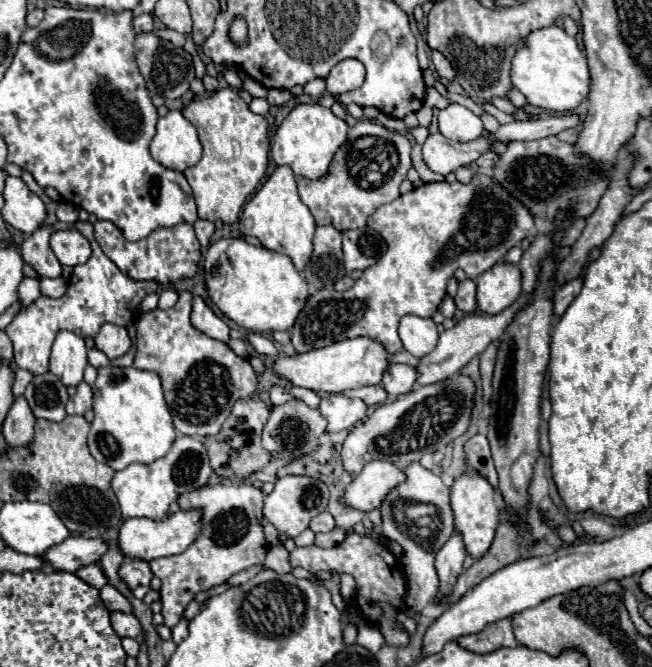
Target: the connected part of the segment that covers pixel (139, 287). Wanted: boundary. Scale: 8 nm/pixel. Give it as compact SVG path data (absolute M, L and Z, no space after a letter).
M78 220L74 226L86 236L86 240L92 246L90 260L86 264L74 266L74 272L68 280L68 290L62 298L50 298L42 294L6 326L6 334L14 344L16 366L26 368L34 374L48 372L48 356L58 332L70 330L78 336L94 338L104 322L128 326L138 318L144 296L158 290L158 282L154 280L132 280L126 274L122 274L118 266L100 250L98 242L94 240L94 230L90 222Z

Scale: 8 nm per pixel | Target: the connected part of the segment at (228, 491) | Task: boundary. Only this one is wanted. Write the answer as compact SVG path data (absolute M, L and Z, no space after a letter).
M218 484L202 490L182 494L180 508L200 506L204 510L204 526L198 540L182 554L158 558L150 562L154 576L160 578L160 600L164 624L174 628L182 618L186 606L198 592L206 592L230 580L230 576L250 568L262 566L268 544L262 534L262 500L264 492L252 484Z

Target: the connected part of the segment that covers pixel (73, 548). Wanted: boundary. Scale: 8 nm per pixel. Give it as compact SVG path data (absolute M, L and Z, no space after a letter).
M68 536L62 544L56 544L44 554L44 560L56 570L78 572L84 566L96 564L106 554L106 540Z

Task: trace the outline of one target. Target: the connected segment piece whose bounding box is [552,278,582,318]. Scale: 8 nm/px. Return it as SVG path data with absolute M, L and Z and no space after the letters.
M576 278L576 280L570 280L568 284L564 284L562 288L558 288L556 292L554 292L554 316L556 318L560 318L564 312L566 312L566 308L572 304L572 300L578 296L578 292L580 292L580 288L582 288L582 280L580 278Z

